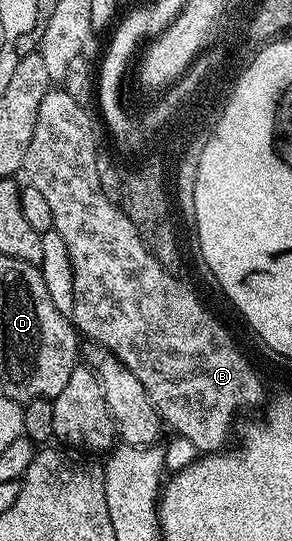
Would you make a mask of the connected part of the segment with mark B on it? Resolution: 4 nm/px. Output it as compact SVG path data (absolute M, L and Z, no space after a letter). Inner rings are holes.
M49 90L46 98L42 98L42 102L38 106L38 118L34 126L34 138L30 138L30 146L26 150L26 158L24 159L23 175L28 175L27 183L34 189L40 191L46 198L46 203L50 206L50 214L52 215L52 227L55 235L60 235L60 240L64 243L64 252L68 255L68 264L72 267L72 312L70 311L70 319L79 335L85 341L95 345L100 345L112 355L116 355L118 361L130 370L134 377L145 387L146 394L150 398L150 402L156 407L157 414L165 425L168 424L177 433L179 439L187 440L192 444L197 453L207 454L209 452L221 451L229 443L228 431L233 431L233 424L237 417L239 408L247 407L248 404L253 404L254 407L261 407L265 400L261 397L260 384L257 383L256 377L249 371L248 365L244 364L244 360L240 359L236 350L232 348L231 341L220 331L217 324L214 323L217 315L209 305L204 305L190 289L187 288L183 279L176 279L172 272L163 264L159 264L154 258L154 254L142 242L142 238L138 234L138 230L134 230L134 222L130 222L130 218L123 210L119 203L116 204L110 197L104 193L104 184L100 181L100 164L96 161L96 128L88 121L88 116L84 113L85 105L75 100L70 94L63 90Z

